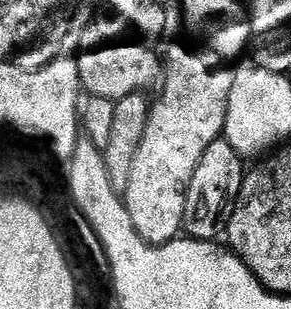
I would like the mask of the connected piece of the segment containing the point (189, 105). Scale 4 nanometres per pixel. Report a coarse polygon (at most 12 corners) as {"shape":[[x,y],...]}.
{"shape":[[171,43],[124,194],[136,234],[179,239],[225,133],[234,72]]}

